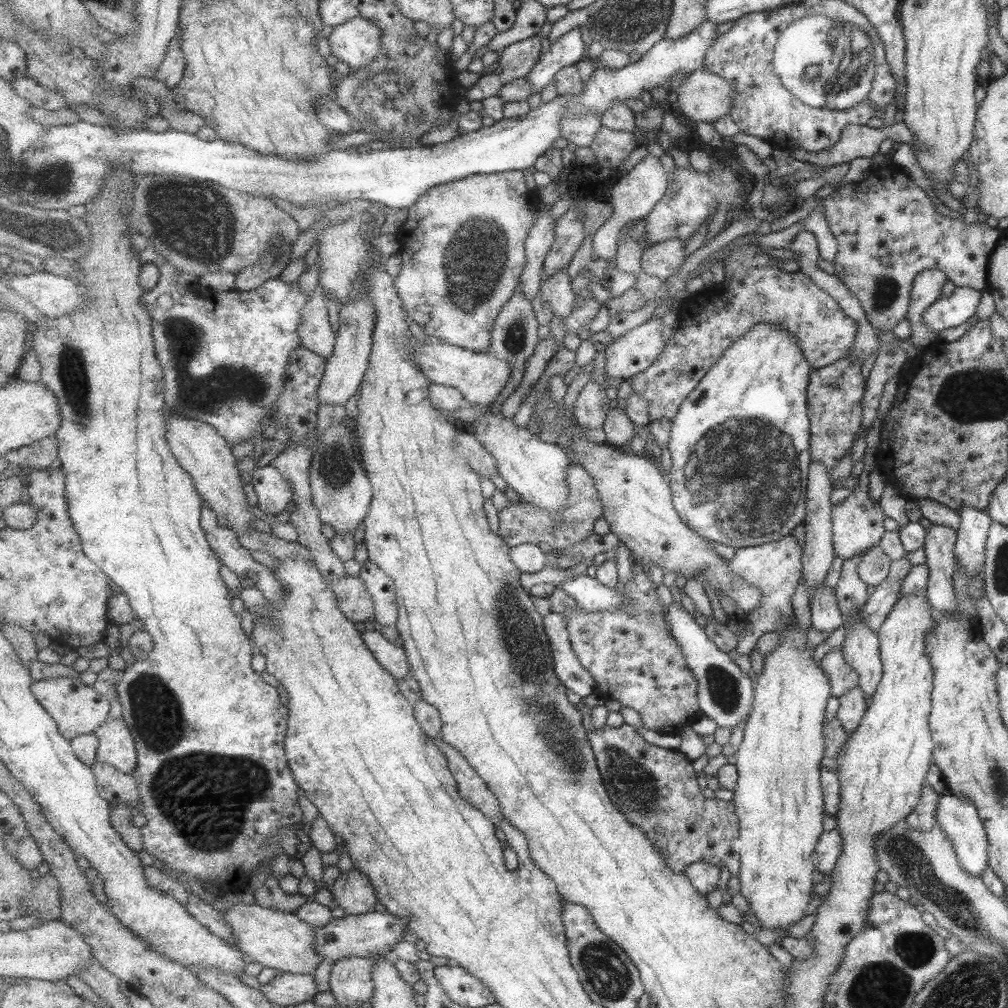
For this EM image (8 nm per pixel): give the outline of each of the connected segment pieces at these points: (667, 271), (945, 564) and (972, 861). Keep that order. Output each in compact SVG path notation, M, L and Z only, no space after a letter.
M676 238L660 242L644 250L641 256L641 270L666 279L681 268L687 256L685 242Z
M940 524L929 525L923 544L928 581L924 596L932 612L937 615L950 615L956 600L951 584L954 571L953 544L956 530Z
M948 790L943 791L938 795L934 819L936 824L939 824L940 828L943 828L947 839L951 841L960 867L965 869L965 872L972 873L973 876L981 876L984 867L987 867L988 841L983 821L980 820L977 814L976 806L968 798L955 796Z

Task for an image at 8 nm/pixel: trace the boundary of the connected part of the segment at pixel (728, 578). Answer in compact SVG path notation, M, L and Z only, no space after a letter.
M580 427L573 428L570 434L569 449L576 453L576 465L585 468L597 481L597 491L604 505L603 518L610 524L610 532L616 534L622 544L631 550L635 561L645 567L657 566L665 573L683 574L689 579L693 578L695 572L703 574L713 589L735 600L741 615L760 606L760 588L746 584L740 576L734 576L729 569L729 562L717 555L710 541L685 524L676 511L672 486L665 482L660 464L655 464L645 454L624 454L611 444L595 444L585 438Z

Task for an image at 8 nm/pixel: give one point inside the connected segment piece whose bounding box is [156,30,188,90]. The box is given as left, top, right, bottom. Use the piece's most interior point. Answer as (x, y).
(172, 71)

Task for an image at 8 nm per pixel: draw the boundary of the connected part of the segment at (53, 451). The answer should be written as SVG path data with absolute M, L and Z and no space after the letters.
M56 436L45 438L33 445L9 452L6 456L9 463L17 466L32 467L34 470L48 469L60 461L59 440Z

